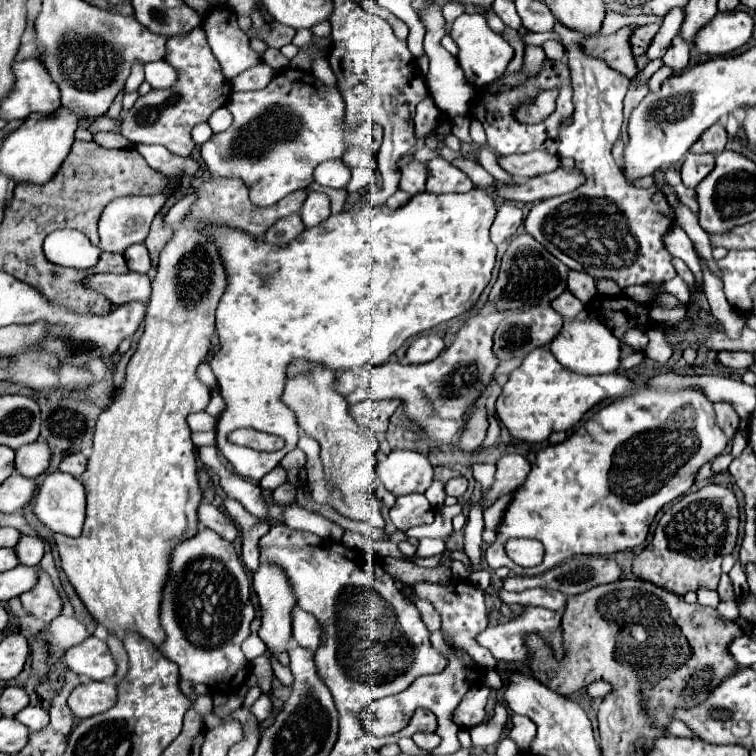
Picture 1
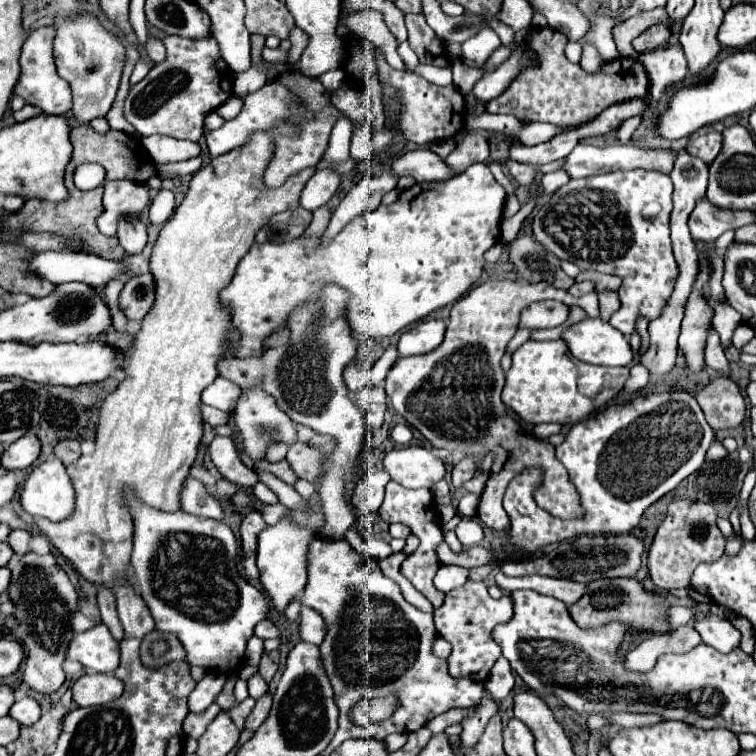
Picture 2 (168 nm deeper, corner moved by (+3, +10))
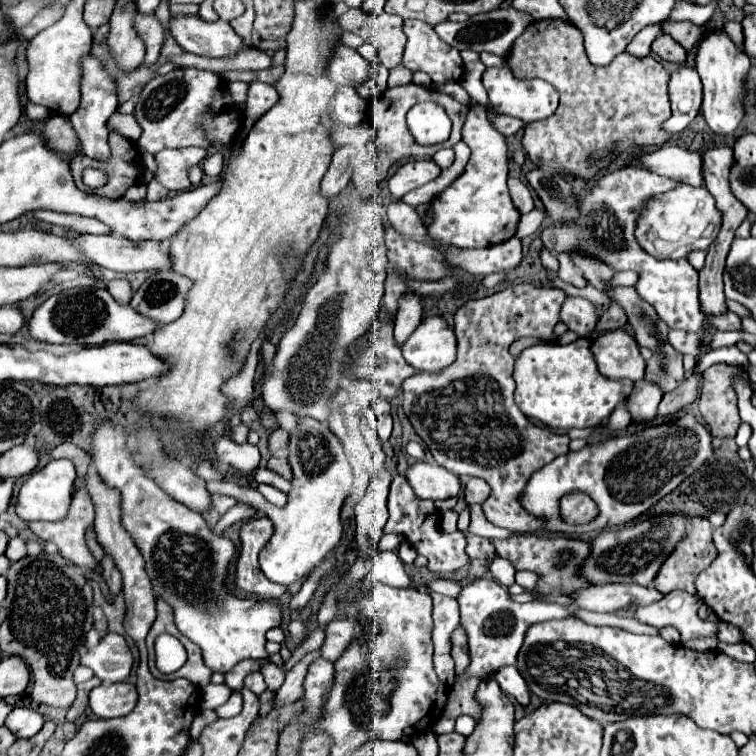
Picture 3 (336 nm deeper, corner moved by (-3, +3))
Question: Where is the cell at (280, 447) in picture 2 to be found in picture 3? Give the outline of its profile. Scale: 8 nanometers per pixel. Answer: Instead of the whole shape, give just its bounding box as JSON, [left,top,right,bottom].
[270,427,288,453]

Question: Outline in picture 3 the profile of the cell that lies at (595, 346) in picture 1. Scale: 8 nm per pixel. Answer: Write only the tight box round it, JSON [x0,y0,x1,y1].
[592,329,646,379]

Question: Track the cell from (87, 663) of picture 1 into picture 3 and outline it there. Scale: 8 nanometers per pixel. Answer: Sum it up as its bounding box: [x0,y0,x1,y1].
[80,633,134,683]

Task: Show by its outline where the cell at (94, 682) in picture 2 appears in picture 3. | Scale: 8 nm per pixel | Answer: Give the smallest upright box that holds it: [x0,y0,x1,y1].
[90,683,138,719]

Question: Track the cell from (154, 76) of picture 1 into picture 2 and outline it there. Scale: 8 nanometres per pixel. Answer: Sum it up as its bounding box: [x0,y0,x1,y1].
[146,40,166,64]

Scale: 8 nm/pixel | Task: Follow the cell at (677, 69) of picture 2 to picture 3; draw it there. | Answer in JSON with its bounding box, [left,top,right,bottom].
[664,67,702,133]

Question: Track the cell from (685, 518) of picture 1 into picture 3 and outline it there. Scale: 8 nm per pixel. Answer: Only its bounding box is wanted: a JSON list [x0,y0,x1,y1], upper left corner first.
[654,517,716,595]

